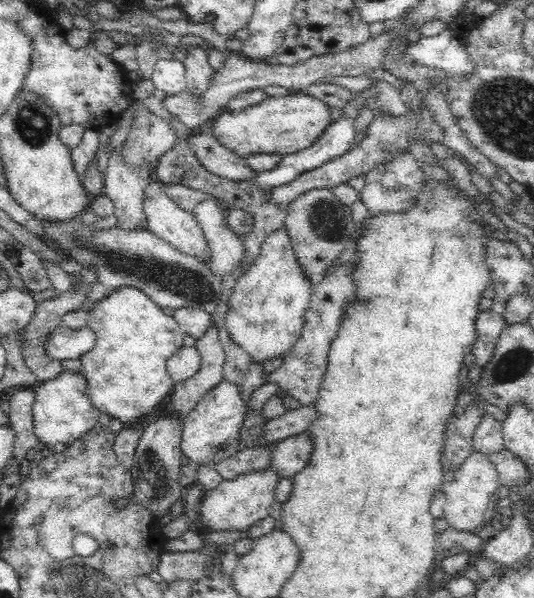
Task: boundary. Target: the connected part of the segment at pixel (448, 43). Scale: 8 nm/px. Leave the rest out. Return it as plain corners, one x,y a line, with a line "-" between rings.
444,28
434,36
422,37
416,44
408,44
403,60
434,67
454,77
465,77
473,71
462,40
450,28

